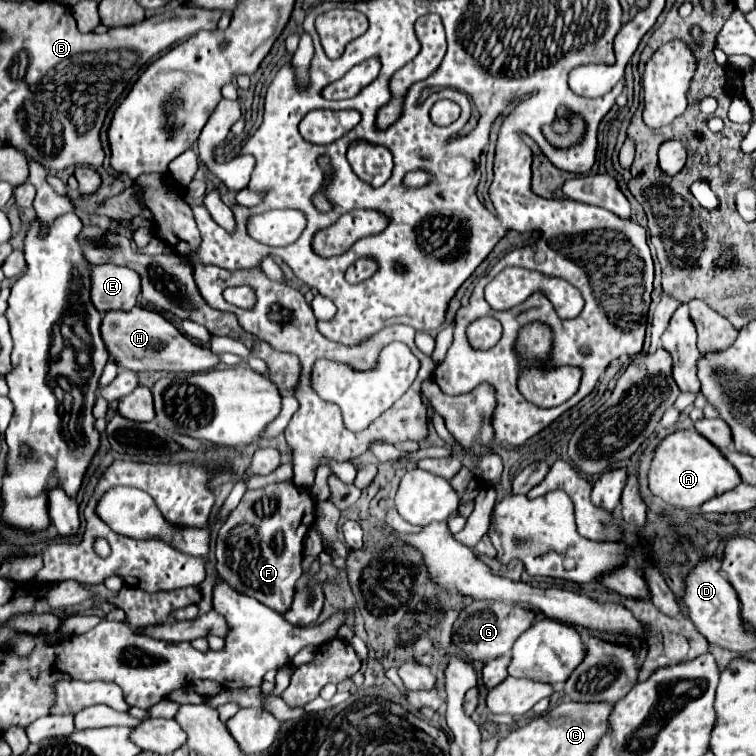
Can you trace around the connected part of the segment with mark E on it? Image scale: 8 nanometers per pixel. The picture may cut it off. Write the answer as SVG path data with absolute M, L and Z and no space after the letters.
M102 264L92 268L92 302L96 310L130 310L140 294L140 276L126 266Z

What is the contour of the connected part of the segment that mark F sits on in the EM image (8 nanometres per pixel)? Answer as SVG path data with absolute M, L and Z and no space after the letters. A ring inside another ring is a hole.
M292 480L268 484L260 490L248 490L220 528L216 542L218 574L224 576L224 582L232 588L246 588L244 592L248 596L254 596L268 608L284 614L292 604L296 580L302 576L302 548L306 532L314 524L314 510L316 504L312 496L298 490ZM260 512L266 512L264 524L258 524Z

